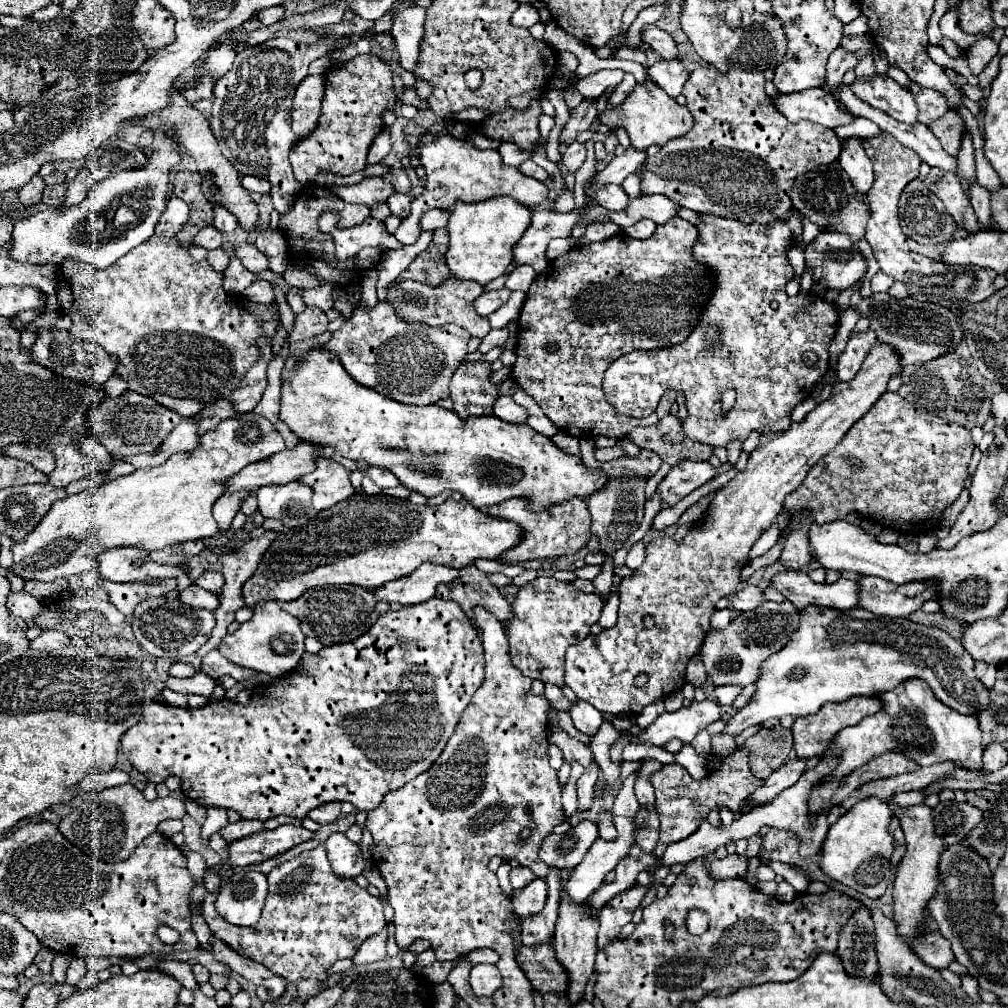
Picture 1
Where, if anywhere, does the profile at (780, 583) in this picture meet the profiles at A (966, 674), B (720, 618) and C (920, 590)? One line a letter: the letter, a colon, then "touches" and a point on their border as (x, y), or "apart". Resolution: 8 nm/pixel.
A: touches (828, 607)
B: apart
C: touches (858, 592)

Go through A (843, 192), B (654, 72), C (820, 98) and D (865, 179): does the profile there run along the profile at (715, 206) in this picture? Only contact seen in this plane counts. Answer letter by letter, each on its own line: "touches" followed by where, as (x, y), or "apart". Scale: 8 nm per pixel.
A: touches (802, 175)
B: touches (684, 83)
C: touches (797, 122)
D: touches (840, 150)

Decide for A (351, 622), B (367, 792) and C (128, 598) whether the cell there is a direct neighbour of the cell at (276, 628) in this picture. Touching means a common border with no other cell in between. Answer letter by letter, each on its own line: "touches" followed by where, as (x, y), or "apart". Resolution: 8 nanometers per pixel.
A: touches (292, 616)
B: touches (286, 673)
C: apart

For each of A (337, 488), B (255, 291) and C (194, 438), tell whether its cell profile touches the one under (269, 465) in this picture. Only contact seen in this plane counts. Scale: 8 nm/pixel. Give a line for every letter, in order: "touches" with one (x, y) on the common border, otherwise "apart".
A: touches (311, 470)
B: apart
C: apart

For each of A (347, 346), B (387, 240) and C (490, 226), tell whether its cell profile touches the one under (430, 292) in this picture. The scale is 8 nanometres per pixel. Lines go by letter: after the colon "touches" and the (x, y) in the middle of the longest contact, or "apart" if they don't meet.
A: touches (426, 323)
B: apart
C: touches (466, 279)

